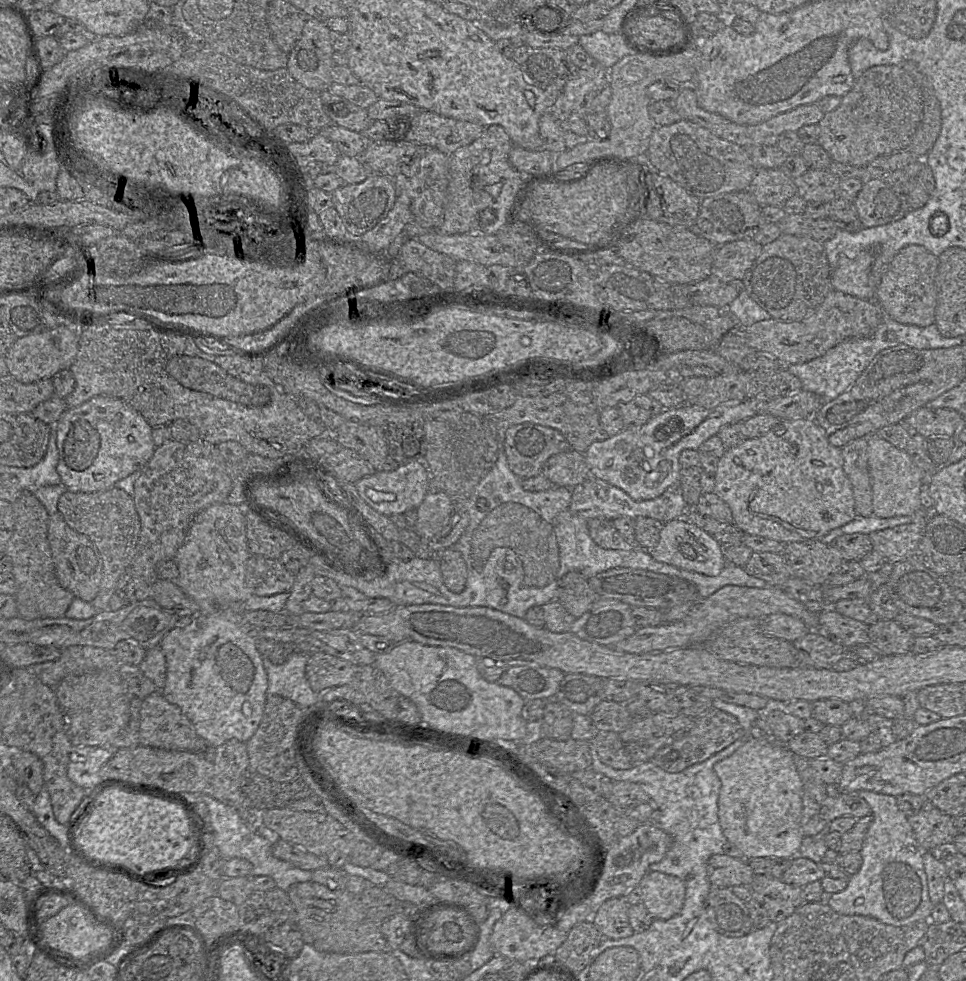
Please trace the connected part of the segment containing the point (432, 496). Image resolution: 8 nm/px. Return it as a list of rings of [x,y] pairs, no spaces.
[[[429,491],[417,508],[418,519],[414,530],[429,540],[443,529],[454,509],[454,501],[444,492]]]

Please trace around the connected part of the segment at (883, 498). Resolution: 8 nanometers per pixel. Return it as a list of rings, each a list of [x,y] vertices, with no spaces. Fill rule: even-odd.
[[[875,434],[867,437],[867,463],[872,486],[873,515],[878,518],[910,516],[922,509],[920,469],[911,456]]]

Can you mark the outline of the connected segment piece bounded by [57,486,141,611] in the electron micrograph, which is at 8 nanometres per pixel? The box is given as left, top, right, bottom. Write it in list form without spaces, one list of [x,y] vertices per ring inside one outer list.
[[[116,486],[97,492],[71,492],[66,490],[58,500],[57,512],[63,516],[65,522],[72,529],[86,535],[97,547],[103,561],[102,581],[99,592],[90,603],[99,611],[109,610],[110,597],[117,590],[120,576],[131,566],[140,536],[141,523],[133,497]]]

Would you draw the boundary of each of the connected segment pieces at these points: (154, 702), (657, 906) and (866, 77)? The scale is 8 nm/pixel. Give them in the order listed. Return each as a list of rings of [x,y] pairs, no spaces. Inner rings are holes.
[[[156,691],[141,702],[139,743],[174,751],[191,751],[196,731],[181,709]]]
[[[648,871],[638,886],[642,891],[642,903],[654,919],[667,920],[681,911],[686,885],[677,876]]]
[[[896,65],[873,66],[855,80],[853,88],[841,98],[835,110],[824,113],[817,124],[817,144],[829,154],[832,161],[866,167],[879,156],[907,149],[922,114],[920,87],[904,69]]]

